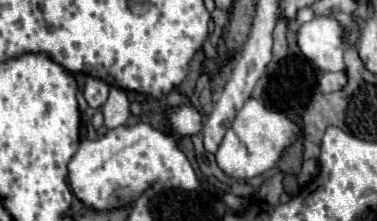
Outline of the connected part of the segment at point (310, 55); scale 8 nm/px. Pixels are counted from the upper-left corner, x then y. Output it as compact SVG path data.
M315 17L297 29L299 51L321 71L343 71L343 29L331 17Z

